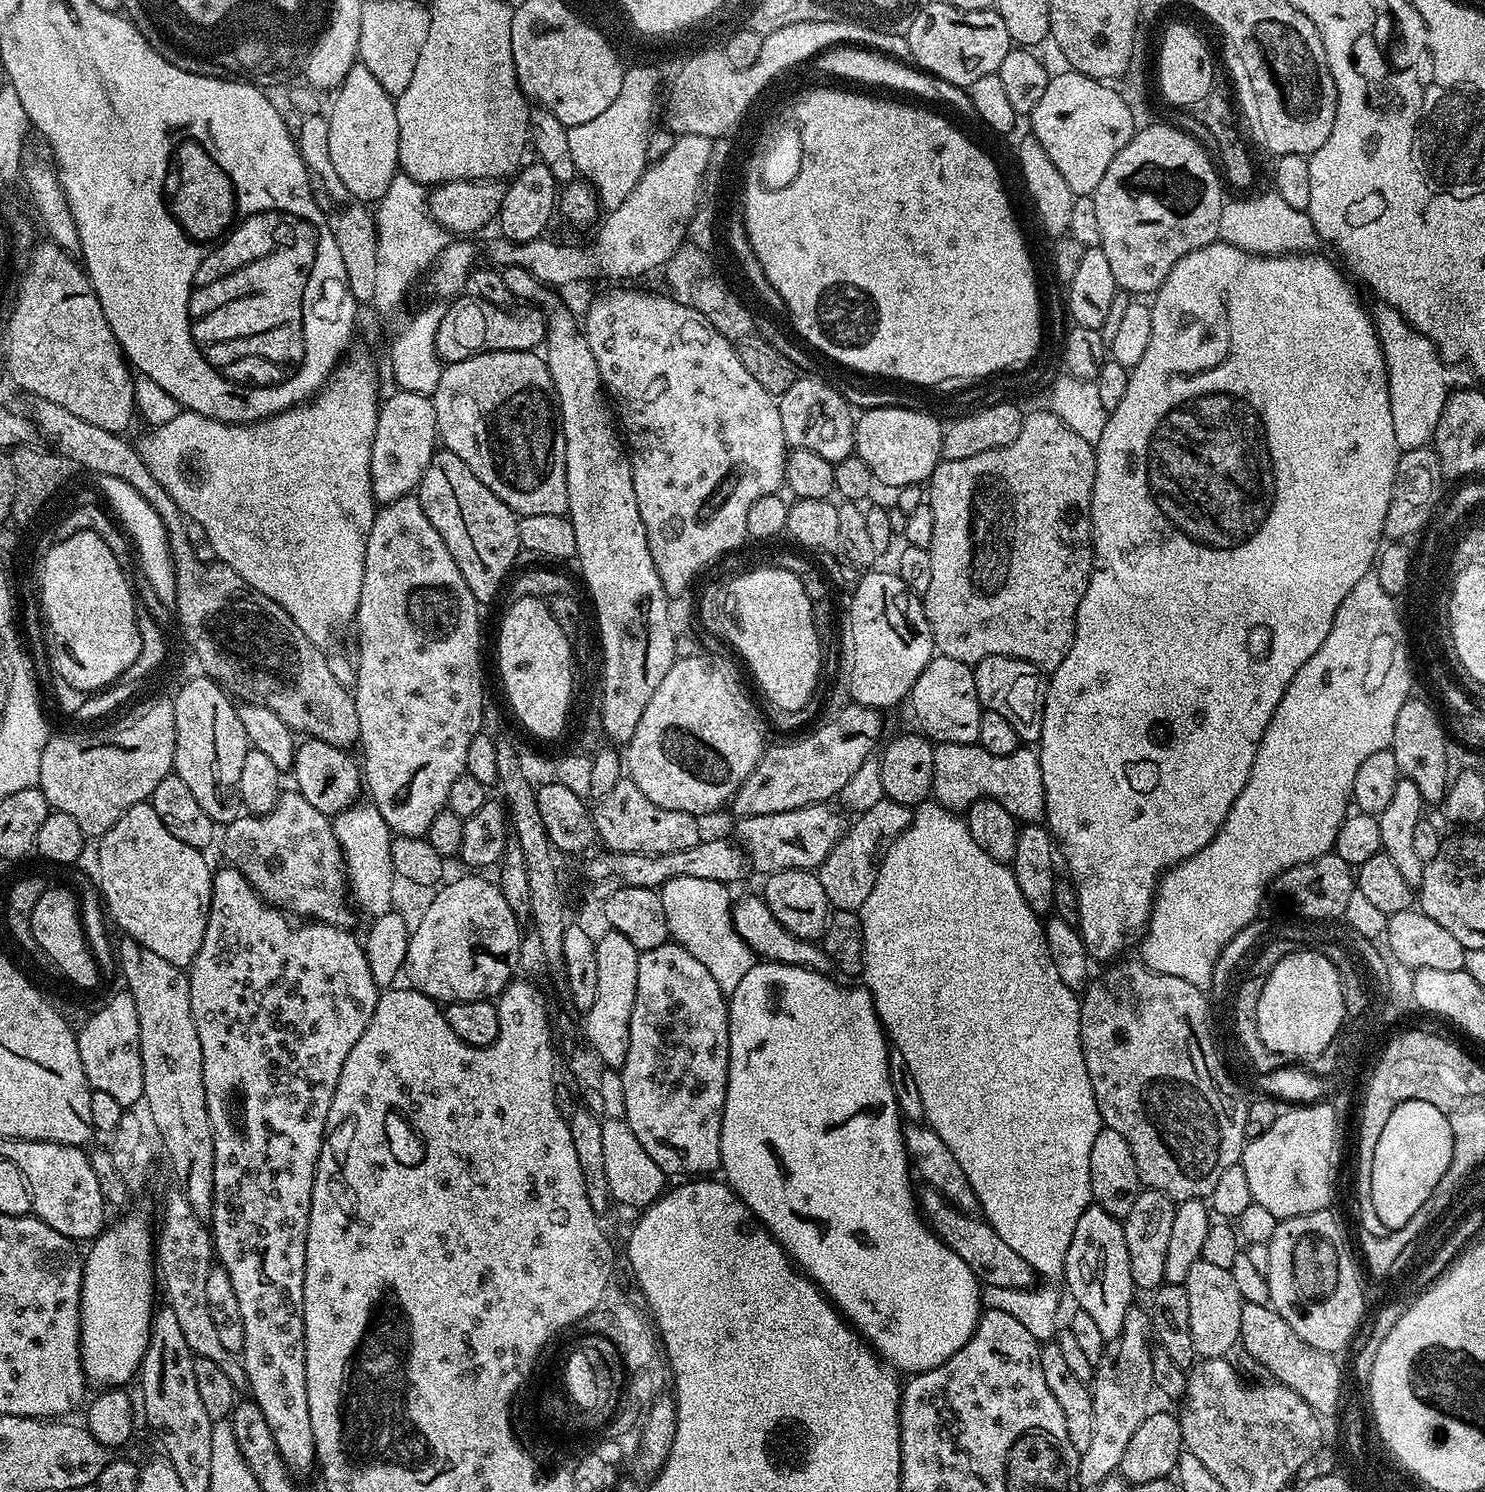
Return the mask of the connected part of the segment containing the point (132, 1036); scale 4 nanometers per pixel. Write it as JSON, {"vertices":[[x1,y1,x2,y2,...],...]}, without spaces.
{"vertices":[[120,990,117,996,112,996,97,1012,89,1015,84,1028,79,1029,76,1037,78,1054,82,1058,82,1070,88,1079,88,1087,110,1094,119,1104,136,1106,144,1099,144,1083,142,1082,142,1050,140,1049,140,1035,138,1034,138,1010,134,998,127,991]]}

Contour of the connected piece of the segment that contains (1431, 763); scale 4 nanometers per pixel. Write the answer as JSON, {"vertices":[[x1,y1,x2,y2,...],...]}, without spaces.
{"vertices":[[1408,699,1402,706,1402,710,1398,710,1398,722,1394,724,1391,750,1398,762,1401,777,1418,786,1418,794,1422,794,1425,805,1436,806,1445,799,1450,785,1449,737,1446,735,1445,721,1443,719,1440,721,1439,714,1426,701,1416,699]]}

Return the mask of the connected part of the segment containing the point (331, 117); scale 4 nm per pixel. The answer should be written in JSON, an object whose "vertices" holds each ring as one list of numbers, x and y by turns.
{"vertices":[[359,62,350,68,333,96,334,102,326,119,330,160,336,175,344,184,351,199,365,204,377,203,385,196,386,190,390,188,390,182,399,171,398,116,395,99,382,89,374,74]]}

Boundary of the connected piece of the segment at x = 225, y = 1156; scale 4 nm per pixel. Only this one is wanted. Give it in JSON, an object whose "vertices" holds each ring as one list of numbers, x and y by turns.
{"vertices":[[231,866,217,867,212,877,212,897,210,898,210,914,206,922,206,934,202,938,202,946,198,954,192,959,190,971,188,972,188,985,190,986,190,1006,194,1014,194,1022,198,1030,198,1042,202,1042,202,1078,204,1079,204,1089,206,1090,206,1110,210,1114,210,1126,214,1134,214,1206,212,1207,212,1218,210,1221,210,1231,214,1241,214,1256,219,1263,223,1264,226,1274,230,1274,230,1283,234,1285,234,1294,238,1297,238,1307,242,1310,242,1326,246,1326,246,1342,242,1353,242,1363,248,1375,247,1391,252,1392,256,1399,256,1404,260,1407,260,1416,264,1419,263,1427,266,1432,274,1438,278,1446,278,1454,283,1458,288,1471,293,1474,308,1472,317,1467,316,1447,314,1446,314,1430,310,1430,310,1410,306,1402,306,1358,304,1357,304,1271,306,1270,306,1234,308,1233,308,1223,310,1222,310,1206,312,1205,312,1191,314,1190,314,1178,316,1177,316,1167,318,1158,322,1150,324,1141,324,1127,326,1118,330,1110,330,1102,334,1098,334,1090,338,1086,338,1078,342,1074,342,1066,346,1066,346,1054,354,1050,354,1042,362,1038,362,1030,370,1026,370,1018,374,1018,374,1006,378,1002,380,992,377,989,374,978,370,974,370,966,366,962,364,945,359,939,355,940,351,936,348,928,337,928,334,924,321,924,319,922,293,922,285,913,278,908,273,908,267,904,261,896,246,882,246,878,237,868]]}

